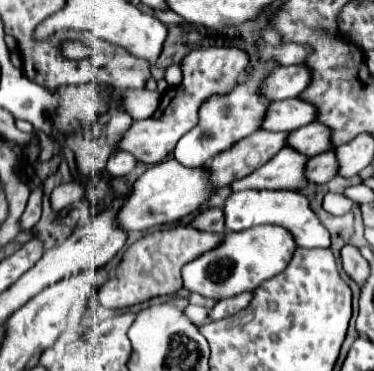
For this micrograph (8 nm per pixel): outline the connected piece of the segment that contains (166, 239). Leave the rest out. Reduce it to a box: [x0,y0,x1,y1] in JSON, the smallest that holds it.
[98,224,222,308]

